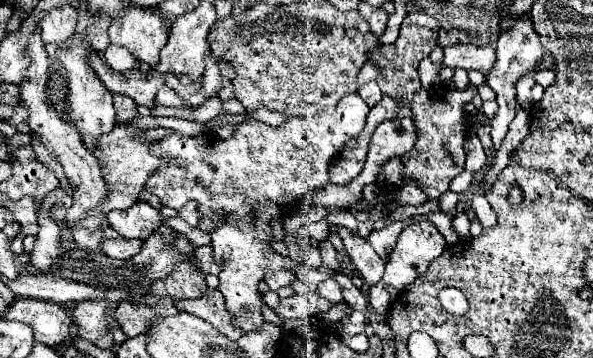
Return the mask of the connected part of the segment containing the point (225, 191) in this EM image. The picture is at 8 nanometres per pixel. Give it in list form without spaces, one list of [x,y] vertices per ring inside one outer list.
[[[345,95],[337,109],[333,113],[319,113],[311,117],[291,117],[281,127],[271,127],[261,121],[245,121],[235,127],[235,133],[227,139],[219,139],[215,133],[201,133],[197,137],[187,137],[181,133],[171,133],[169,137],[157,141],[153,145],[153,153],[157,157],[171,157],[177,161],[177,165],[167,165],[161,171],[157,171],[147,181],[147,191],[157,195],[165,207],[181,209],[187,201],[195,201],[201,219],[221,217],[215,225],[215,229],[209,233],[211,247],[213,247],[213,259],[223,267],[219,273],[219,291],[225,297],[225,307],[233,319],[233,325],[239,327],[243,333],[255,333],[263,325],[261,307],[265,305],[259,293],[259,281],[263,279],[263,273],[269,269],[293,269],[297,263],[289,257],[279,255],[273,249],[273,233],[271,223],[281,221],[287,213],[291,213],[291,207],[297,207],[299,201],[303,201],[307,195],[311,195],[315,189],[325,187],[329,183],[329,163],[331,159],[341,151],[341,147],[349,141],[357,141],[365,117],[369,113],[369,105],[357,95]]]

